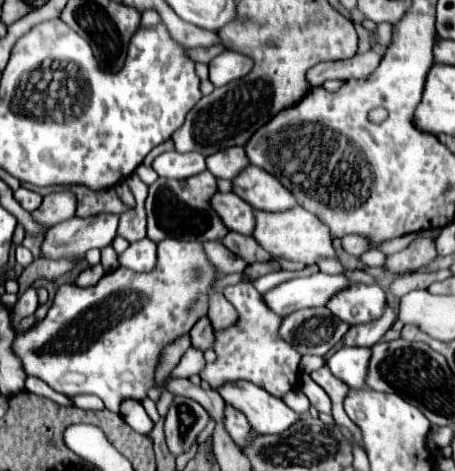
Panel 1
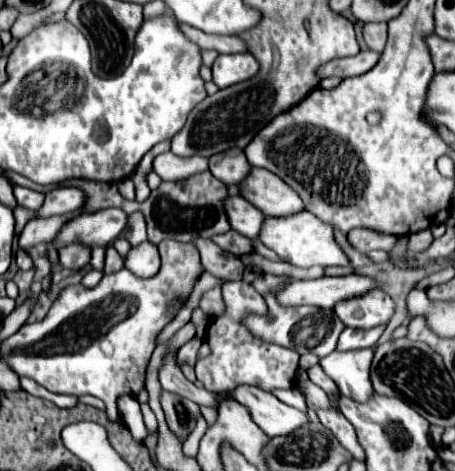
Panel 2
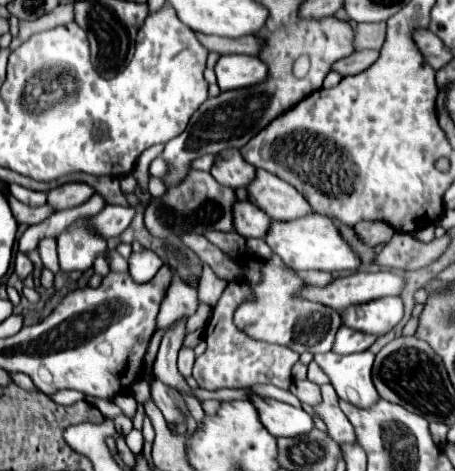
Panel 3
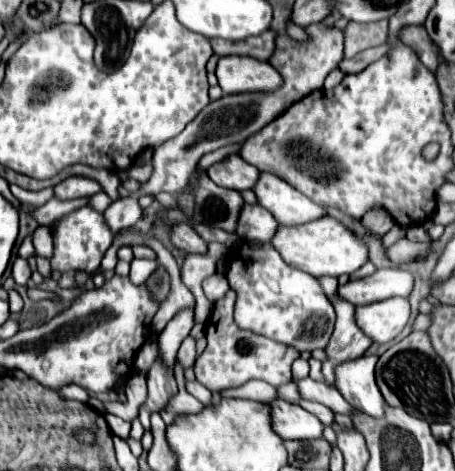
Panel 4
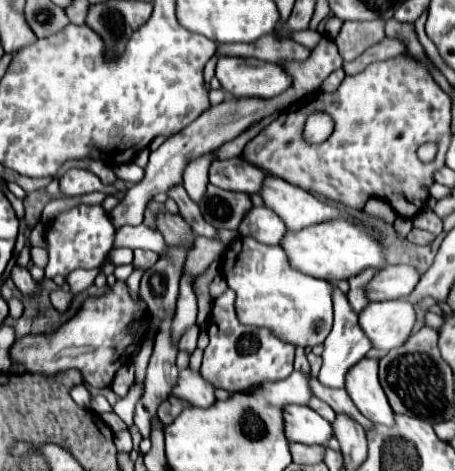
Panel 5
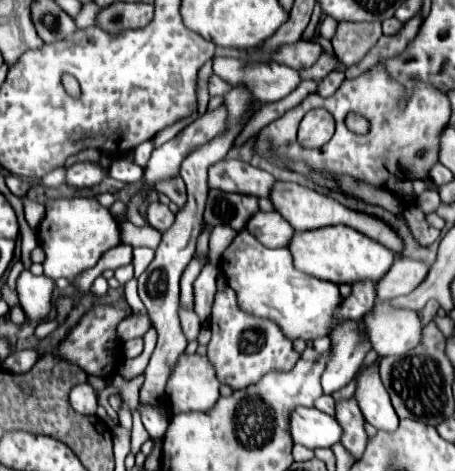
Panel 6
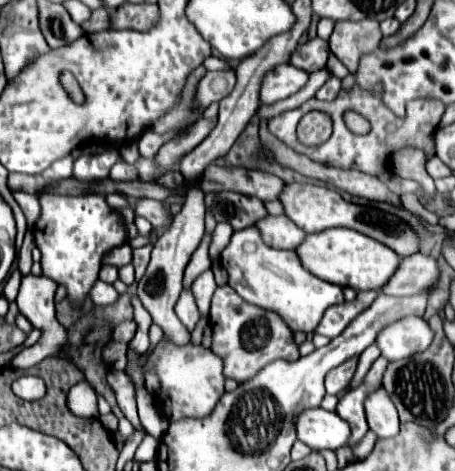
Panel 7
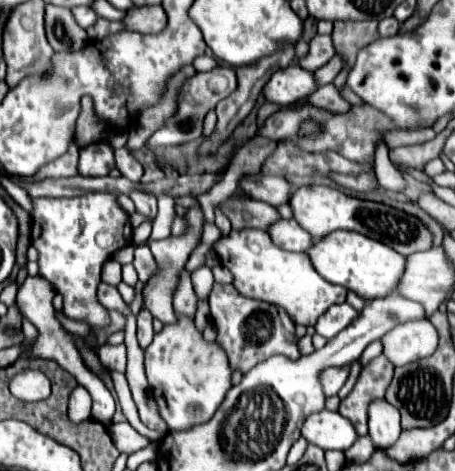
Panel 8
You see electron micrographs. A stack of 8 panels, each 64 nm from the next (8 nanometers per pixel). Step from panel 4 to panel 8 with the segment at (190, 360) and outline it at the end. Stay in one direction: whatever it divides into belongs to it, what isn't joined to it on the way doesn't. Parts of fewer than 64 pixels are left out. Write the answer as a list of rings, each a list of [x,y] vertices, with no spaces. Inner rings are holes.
[[[184,270],[182,276],[180,276],[180,284],[178,284],[176,292],[174,292],[174,310],[178,314],[182,314],[182,316],[194,318],[196,304],[198,304],[198,298],[194,294],[194,288],[192,288],[192,282],[190,282],[188,272]]]

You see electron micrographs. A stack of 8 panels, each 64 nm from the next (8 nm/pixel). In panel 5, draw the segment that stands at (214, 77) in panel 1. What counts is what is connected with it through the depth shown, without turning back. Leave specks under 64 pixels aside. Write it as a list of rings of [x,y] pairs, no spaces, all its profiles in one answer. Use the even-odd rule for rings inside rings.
[[[220,56],[216,78],[222,84],[222,90],[234,98],[272,98],[292,84],[292,78],[278,64],[264,62],[262,66],[254,66],[252,58],[238,56]]]

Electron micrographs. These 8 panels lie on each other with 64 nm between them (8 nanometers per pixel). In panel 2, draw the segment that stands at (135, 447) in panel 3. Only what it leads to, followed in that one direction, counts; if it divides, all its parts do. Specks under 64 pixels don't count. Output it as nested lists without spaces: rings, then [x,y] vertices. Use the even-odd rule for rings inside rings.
[[[120,396],[118,398],[118,412],[122,422],[130,428],[130,432],[134,434],[136,440],[144,440],[148,436],[142,412],[140,412],[140,404],[134,396]]]

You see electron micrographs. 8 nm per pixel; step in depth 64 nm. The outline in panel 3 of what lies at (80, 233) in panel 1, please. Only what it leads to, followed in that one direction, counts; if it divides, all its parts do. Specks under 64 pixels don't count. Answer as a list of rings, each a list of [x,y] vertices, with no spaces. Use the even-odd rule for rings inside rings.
[[[104,206],[98,214],[90,216],[92,224],[96,226],[96,232],[100,232],[106,240],[120,236],[128,224],[134,218],[134,208],[132,206]]]

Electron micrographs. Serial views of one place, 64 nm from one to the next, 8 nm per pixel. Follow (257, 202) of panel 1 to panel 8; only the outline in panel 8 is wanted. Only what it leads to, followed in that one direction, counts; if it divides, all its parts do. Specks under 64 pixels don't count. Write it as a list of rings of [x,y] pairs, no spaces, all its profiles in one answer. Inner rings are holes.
[[[328,186],[296,188],[296,192],[292,192],[292,200],[288,200],[288,206],[292,208],[294,220],[312,238],[324,238],[326,234],[330,234],[334,230],[354,230],[354,232],[360,232],[364,236],[370,236],[370,238],[394,248],[402,256],[410,256],[414,252],[428,250],[432,246],[430,230],[414,216],[408,216],[386,204],[346,196],[344,192],[340,192],[336,188],[328,188]]]

